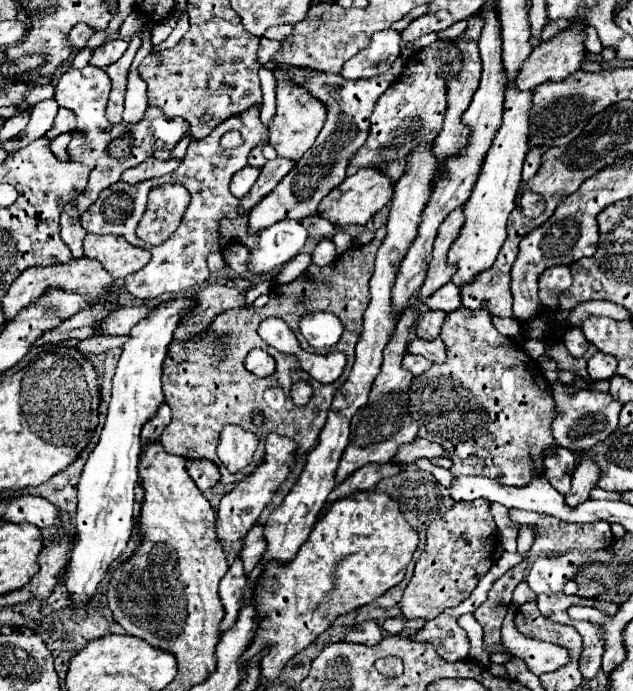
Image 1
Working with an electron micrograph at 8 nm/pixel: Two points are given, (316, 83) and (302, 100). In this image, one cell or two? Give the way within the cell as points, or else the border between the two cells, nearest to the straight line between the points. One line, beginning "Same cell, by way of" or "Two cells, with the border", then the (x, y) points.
Two cells, with the border (278, 68), (285, 70), (291, 77), (291, 80), (305, 87), (308, 93), (316, 96), (327, 107), (327, 119), (318, 137)

